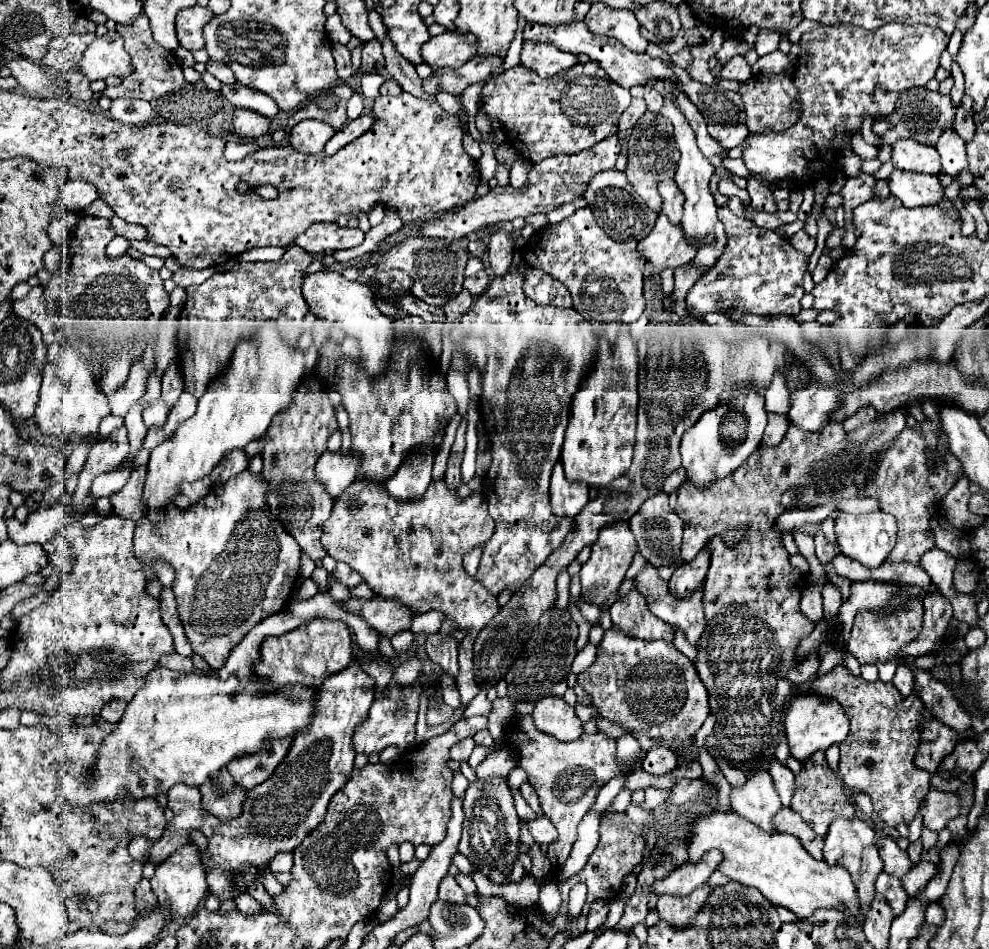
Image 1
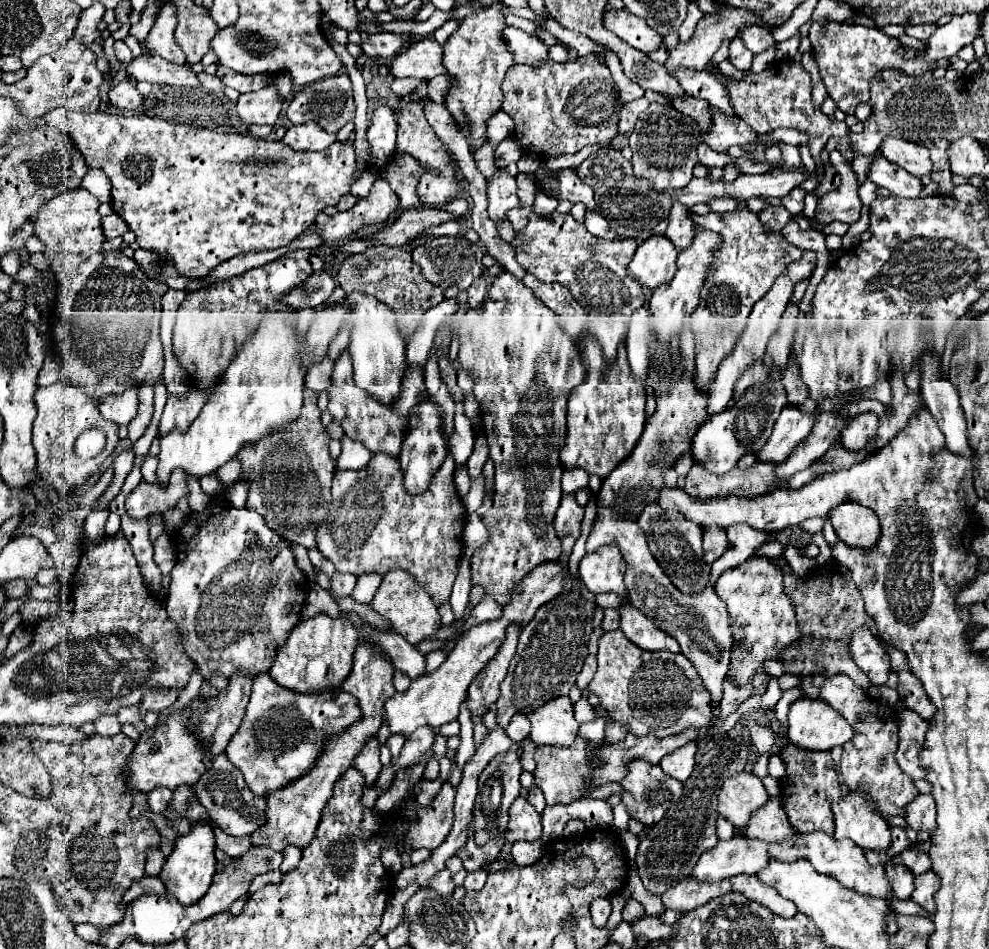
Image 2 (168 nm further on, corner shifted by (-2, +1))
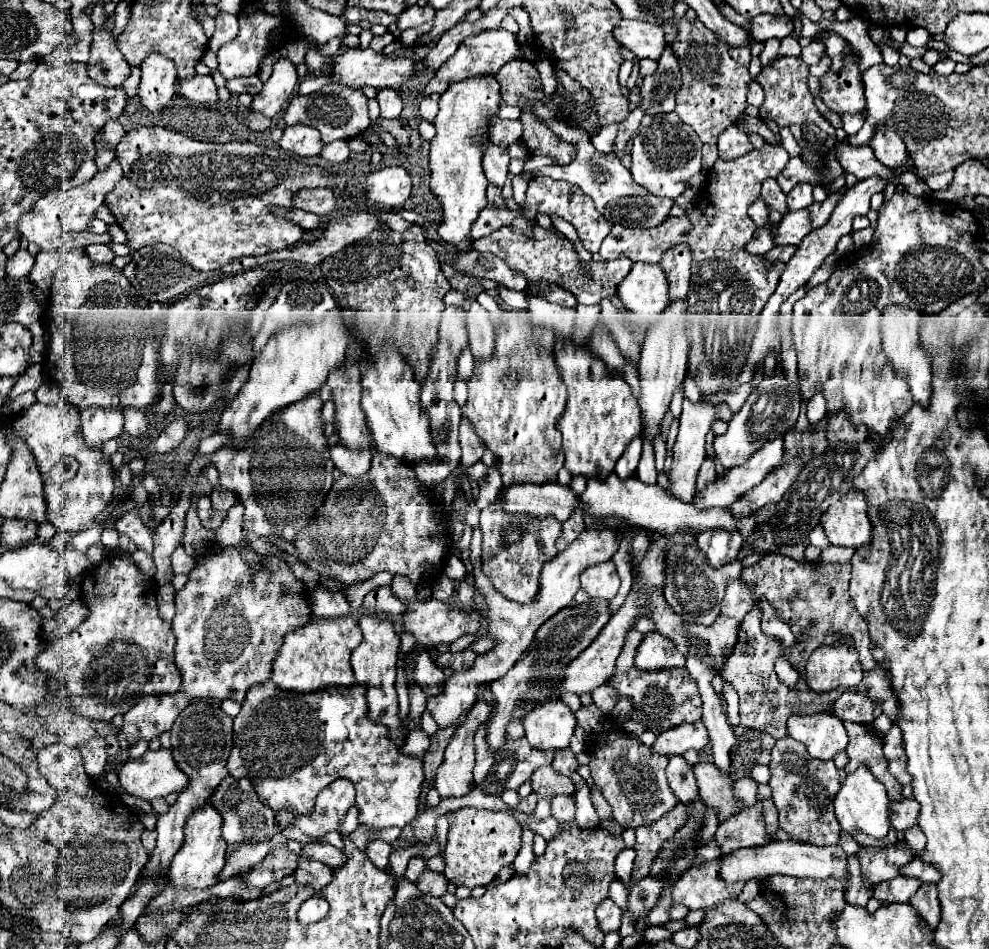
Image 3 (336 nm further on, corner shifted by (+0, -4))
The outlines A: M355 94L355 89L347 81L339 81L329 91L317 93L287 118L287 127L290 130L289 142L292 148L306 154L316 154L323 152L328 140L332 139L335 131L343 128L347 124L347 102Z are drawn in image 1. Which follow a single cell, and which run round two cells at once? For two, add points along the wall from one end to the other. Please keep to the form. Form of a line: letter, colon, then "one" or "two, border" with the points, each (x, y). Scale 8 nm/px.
A: two, border (290, 127), (300, 120), (313, 118), (323, 121), (334, 131)

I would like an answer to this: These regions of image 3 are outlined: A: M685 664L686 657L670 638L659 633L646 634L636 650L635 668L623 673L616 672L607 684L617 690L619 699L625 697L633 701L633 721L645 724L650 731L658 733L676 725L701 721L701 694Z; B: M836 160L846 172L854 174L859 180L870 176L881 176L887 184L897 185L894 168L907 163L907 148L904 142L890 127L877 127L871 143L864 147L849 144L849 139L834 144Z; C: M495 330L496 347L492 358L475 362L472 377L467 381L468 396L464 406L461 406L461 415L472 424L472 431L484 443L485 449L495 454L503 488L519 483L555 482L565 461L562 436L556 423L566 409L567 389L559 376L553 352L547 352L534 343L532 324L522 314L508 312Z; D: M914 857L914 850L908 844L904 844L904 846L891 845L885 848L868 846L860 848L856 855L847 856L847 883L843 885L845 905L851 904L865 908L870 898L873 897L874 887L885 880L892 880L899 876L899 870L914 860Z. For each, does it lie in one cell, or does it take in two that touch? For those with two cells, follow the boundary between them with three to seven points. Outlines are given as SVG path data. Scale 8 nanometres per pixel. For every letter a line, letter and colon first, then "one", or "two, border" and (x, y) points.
A: two, border (635, 667), (645, 671), (684, 667)
B: two, border (869, 145), (873, 155), (885, 166), (892, 169)
C: one
D: two, border (856, 855), (863, 876), (863, 882), (873, 888)

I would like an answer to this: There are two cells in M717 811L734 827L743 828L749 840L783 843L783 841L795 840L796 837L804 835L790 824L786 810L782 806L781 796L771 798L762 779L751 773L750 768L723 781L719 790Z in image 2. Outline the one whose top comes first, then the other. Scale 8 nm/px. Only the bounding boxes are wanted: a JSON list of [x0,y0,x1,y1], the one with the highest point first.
[[718,768,771,828],[743,796,804,843]]

